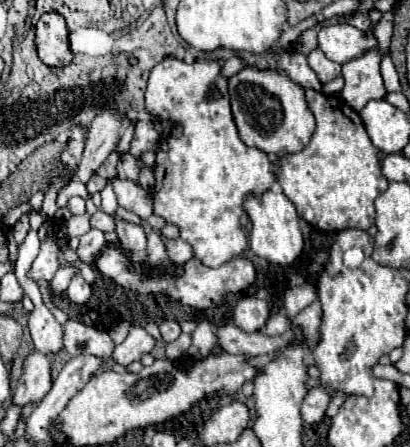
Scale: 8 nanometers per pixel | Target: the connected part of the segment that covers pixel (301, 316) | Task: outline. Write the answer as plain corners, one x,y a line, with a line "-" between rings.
315,300
313,304
309,304
303,312
299,312
295,318
293,318
293,324
295,326
301,326
305,336
307,336
307,346
313,348
319,340
319,324
321,324
321,304

